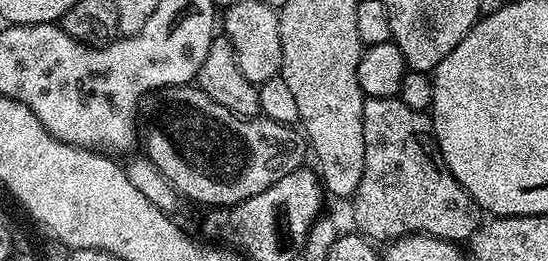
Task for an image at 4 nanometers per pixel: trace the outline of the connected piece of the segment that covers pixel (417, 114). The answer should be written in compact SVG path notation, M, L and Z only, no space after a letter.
M369 99L363 101L363 136L365 137L365 169L361 173L361 185L355 190L350 204L358 234L372 240L390 241L406 235L424 233L438 239L467 241L479 224L484 222L484 212L469 197L469 193L449 173L443 164L435 133L431 129L428 112L409 109L398 99Z

